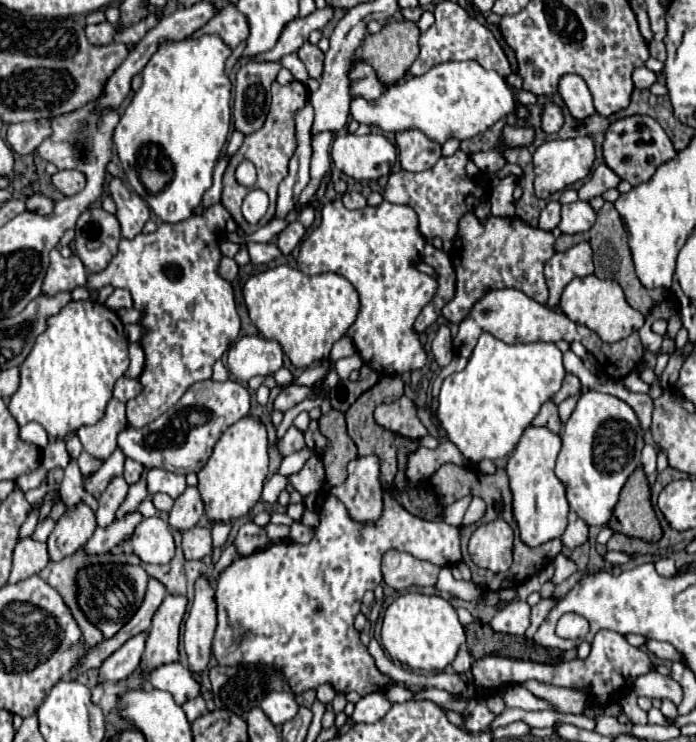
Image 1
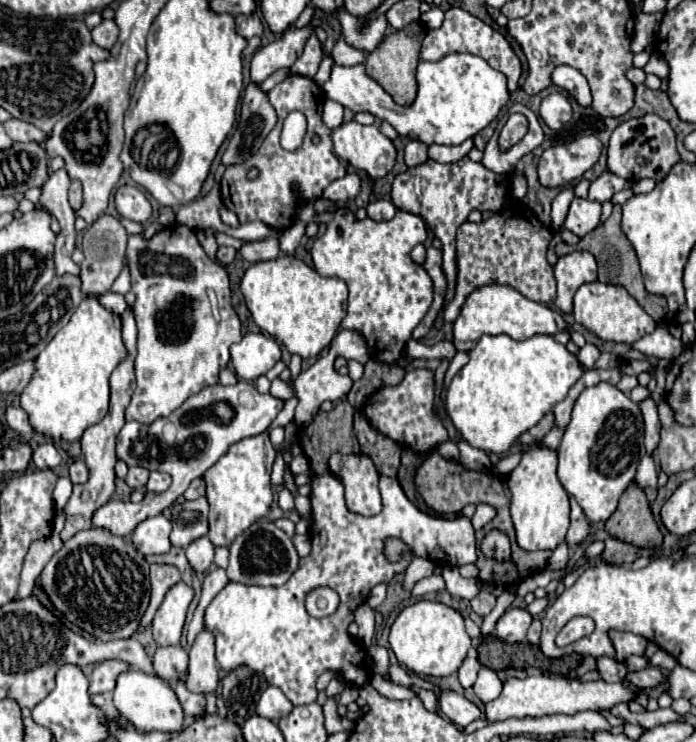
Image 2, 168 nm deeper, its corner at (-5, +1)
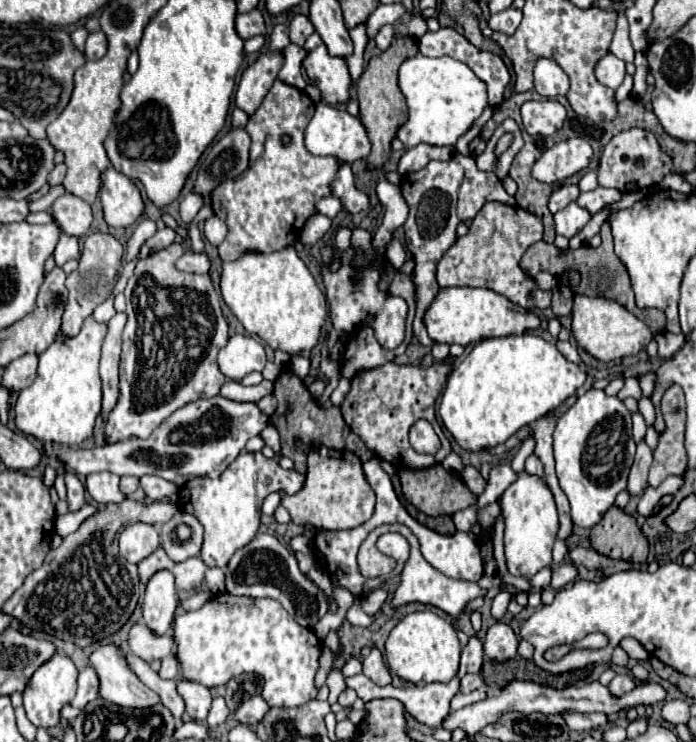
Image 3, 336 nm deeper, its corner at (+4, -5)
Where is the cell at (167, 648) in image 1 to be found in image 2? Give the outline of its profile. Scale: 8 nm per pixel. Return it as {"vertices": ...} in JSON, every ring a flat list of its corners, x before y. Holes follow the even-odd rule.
{"vertices":[[178,581,176,585,172,585,172,589,168,589,152,621,154,639,158,645,178,645,192,597,194,591,184,581]]}

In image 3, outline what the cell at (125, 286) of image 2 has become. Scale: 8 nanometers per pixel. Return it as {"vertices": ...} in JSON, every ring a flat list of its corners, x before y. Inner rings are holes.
{"vertices":[[141,219,141,221,135,225,133,235,131,235,129,241,127,241,127,251,125,251,125,261,127,261,127,263,133,261,133,259,137,259,141,245,143,245,147,239,151,239,151,237,155,235,155,231,157,231,157,225,155,225,155,221,151,221,151,219]]}

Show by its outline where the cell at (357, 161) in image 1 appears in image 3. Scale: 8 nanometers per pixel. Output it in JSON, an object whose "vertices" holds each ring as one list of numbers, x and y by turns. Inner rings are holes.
{"vertices":[[323,101,317,103,315,115,313,115,311,123,307,125,305,145,313,155,331,155,341,163,353,163,359,159,367,159,367,155,371,151,371,141,367,137,363,123,357,117,351,117,345,109,331,107]]}

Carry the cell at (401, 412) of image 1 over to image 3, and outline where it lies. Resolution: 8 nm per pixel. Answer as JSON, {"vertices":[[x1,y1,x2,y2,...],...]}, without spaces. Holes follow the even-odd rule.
{"vertices":[[447,357,445,365,431,365,431,367,415,367,415,365,395,365,385,363,383,367,359,371,351,381,351,391,347,393,345,401,341,403,341,411,345,423,351,427,353,433,361,437,361,441,375,451,381,459,387,459,397,469,423,469,437,465,445,459,451,451,447,437,443,435,437,419,435,419,435,399,441,393,447,375,451,371,453,359],[417,419,431,421,435,433,441,437,441,449,435,455,421,455,417,453,407,439,409,427]]}

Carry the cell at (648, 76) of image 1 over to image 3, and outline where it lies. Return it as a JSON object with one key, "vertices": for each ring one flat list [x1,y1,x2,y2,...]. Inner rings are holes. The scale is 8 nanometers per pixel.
{"vertices":[[609,53,597,63,595,75,597,75,599,83,603,83,611,89,617,89,623,83,623,77,625,77,625,61,621,61,621,59,617,59]]}

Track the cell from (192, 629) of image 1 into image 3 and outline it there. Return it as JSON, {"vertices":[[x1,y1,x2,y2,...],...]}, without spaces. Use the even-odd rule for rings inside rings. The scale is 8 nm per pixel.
{"vertices":[[179,677,177,691,185,701,185,709,187,709,189,717,195,721,205,721,209,707,211,707,211,699,213,699,209,689,197,681,189,681,185,677]]}

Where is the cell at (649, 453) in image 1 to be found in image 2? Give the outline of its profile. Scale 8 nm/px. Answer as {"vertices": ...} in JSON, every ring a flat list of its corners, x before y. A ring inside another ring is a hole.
{"vertices":[[646,455,646,457,640,461,638,473,636,473,636,485,638,485,640,489,656,487,656,465,654,465,652,455]]}

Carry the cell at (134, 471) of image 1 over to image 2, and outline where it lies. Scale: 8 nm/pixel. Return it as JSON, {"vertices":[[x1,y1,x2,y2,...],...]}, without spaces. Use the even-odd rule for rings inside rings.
{"vertices":[[130,467,128,469,128,475,124,477,124,481,132,489,144,489,146,487,146,481,148,481,148,475,150,473,144,467]]}

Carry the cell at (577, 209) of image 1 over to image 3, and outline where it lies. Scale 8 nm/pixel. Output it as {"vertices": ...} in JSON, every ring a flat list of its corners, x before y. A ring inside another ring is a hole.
{"vertices":[[569,203,563,211,555,213,557,235,563,235,569,239,569,237,577,235,587,225,589,219,591,219,591,213,587,209,579,207,577,203]]}

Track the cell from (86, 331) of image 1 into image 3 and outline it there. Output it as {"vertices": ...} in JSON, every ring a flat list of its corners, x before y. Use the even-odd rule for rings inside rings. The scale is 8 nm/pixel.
{"vertices":[[91,315,85,319,79,335,75,337,63,337,57,335,55,341,39,355,39,367,37,367,37,379,31,387,23,389,15,403,15,423,17,429,25,435,31,435,45,443,61,443,61,445,81,445,85,439,91,437,95,419,101,411,101,379,99,379,99,355,101,345,107,335,107,325,97,323]]}

